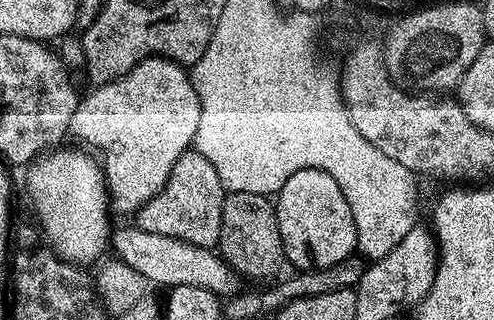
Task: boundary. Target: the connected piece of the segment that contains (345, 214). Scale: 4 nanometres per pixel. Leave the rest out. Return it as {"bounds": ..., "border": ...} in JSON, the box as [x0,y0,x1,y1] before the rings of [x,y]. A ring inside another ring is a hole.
{"bounds":[273,170,359,269],"border":[[[297,170],[297,174],[293,174],[285,186],[281,186],[273,203],[277,214],[277,230],[283,243],[283,255],[286,263],[292,264],[292,269],[328,268],[356,255],[359,243],[353,210],[349,210],[349,202],[345,202],[341,186],[337,186],[337,182],[333,182],[325,170]]]}

